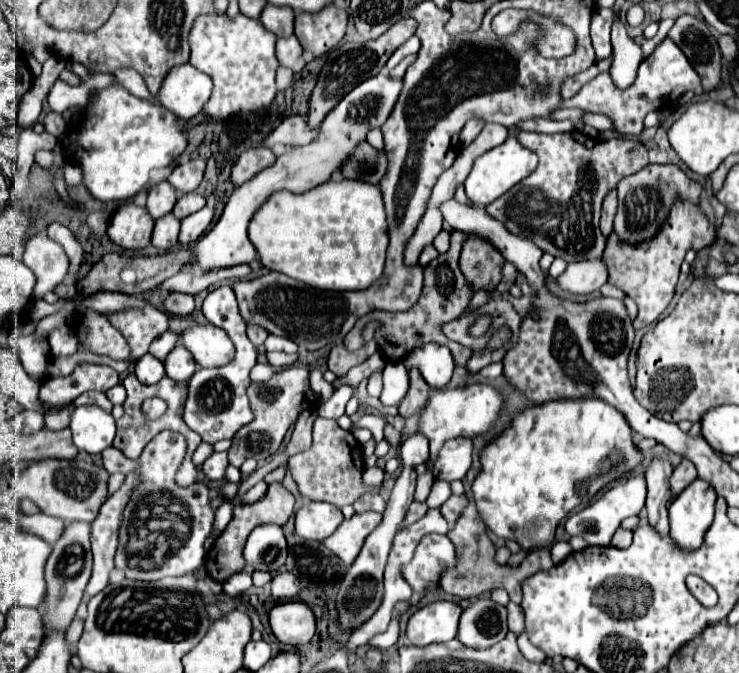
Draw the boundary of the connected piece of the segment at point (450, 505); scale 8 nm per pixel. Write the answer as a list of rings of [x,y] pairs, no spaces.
[[[450,496],[450,498],[442,504],[440,512],[442,512],[442,516],[446,518],[446,522],[448,522],[450,528],[456,524],[456,520],[460,518],[462,510],[466,508],[466,504],[468,504],[468,498],[466,498],[466,496]]]

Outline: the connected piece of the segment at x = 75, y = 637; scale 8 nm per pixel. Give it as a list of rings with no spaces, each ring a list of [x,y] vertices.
[[[77,617],[74,618],[70,627],[66,633],[66,640],[68,640],[68,645],[70,646],[70,650],[72,650],[72,654],[76,653],[77,642],[80,639],[80,636],[83,632],[84,622],[80,621]]]

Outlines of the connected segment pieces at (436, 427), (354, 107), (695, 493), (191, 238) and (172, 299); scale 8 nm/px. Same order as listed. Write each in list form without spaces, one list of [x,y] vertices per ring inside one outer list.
[[[468,384],[464,388],[442,388],[442,390],[432,388],[430,390],[430,396],[428,396],[424,408],[420,410],[420,420],[418,420],[418,432],[424,434],[430,442],[430,458],[426,460],[426,472],[422,476],[418,476],[414,500],[424,502],[428,498],[430,488],[434,484],[432,468],[434,468],[434,462],[436,462],[438,452],[444,446],[444,442],[450,438],[458,438],[458,436],[474,438],[474,436],[486,434],[498,420],[502,408],[504,408],[504,396],[492,384]]]
[[[386,74],[372,76],[370,80],[362,82],[352,92],[348,92],[336,104],[336,108],[332,108],[328,112],[328,116],[324,118],[324,122],[320,126],[320,136],[314,142],[292,148],[290,152],[278,156],[278,160],[272,166],[264,168],[252,180],[234,188],[218,224],[196,242],[196,246],[192,250],[192,260],[188,262],[190,272],[194,272],[196,266],[200,272],[210,272],[210,270],[220,270],[220,268],[254,262],[258,258],[258,252],[252,246],[252,242],[248,240],[248,224],[250,224],[252,216],[256,214],[256,210],[274,192],[290,190],[290,192],[302,194],[318,184],[328,182],[330,176],[340,168],[342,160],[346,160],[352,154],[354,146],[366,138],[368,130],[382,126],[386,122],[388,114],[392,112],[396,100],[398,100],[400,90],[402,90],[402,80],[392,80]]]
[[[696,478],[682,494],[678,494],[668,512],[670,512],[670,536],[684,550],[700,548],[706,530],[714,518],[716,492],[706,480]]]
[[[210,198],[204,208],[182,220],[182,230],[180,230],[180,238],[178,238],[182,246],[196,242],[206,232],[206,228],[212,222],[214,211],[214,198]]]
[[[170,292],[164,300],[162,306],[166,308],[168,314],[176,316],[190,316],[194,312],[194,296],[180,294],[180,292]]]

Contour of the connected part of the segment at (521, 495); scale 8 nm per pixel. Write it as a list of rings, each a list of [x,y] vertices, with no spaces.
[[[592,398],[554,400],[518,414],[510,428],[490,442],[480,454],[482,470],[472,484],[474,502],[482,522],[500,538],[516,540],[524,550],[548,548],[560,520],[580,506],[588,504],[604,486],[624,476],[642,462],[642,454],[634,448],[626,418],[610,404]]]

